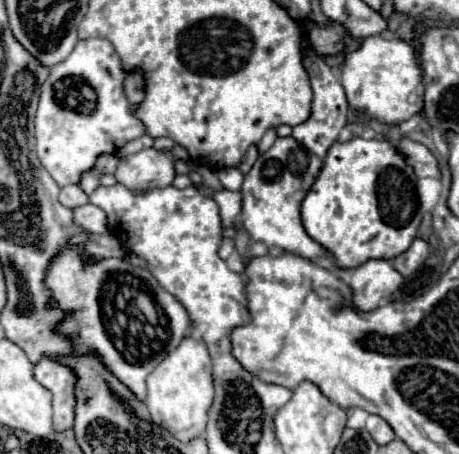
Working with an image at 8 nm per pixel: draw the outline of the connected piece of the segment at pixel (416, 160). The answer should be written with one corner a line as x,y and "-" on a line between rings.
404,137
402,143
398,145
398,149
406,157
406,161
414,167
414,171
416,171
418,177
434,177
434,179
440,179
438,161
436,161
436,157
422,143
416,143
416,141

